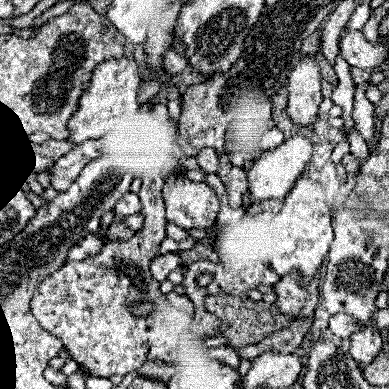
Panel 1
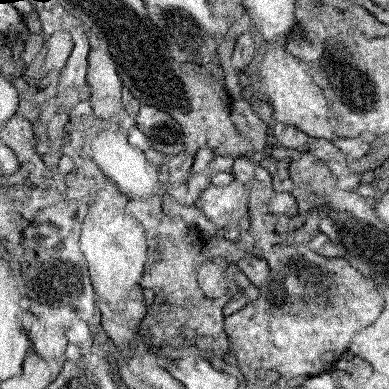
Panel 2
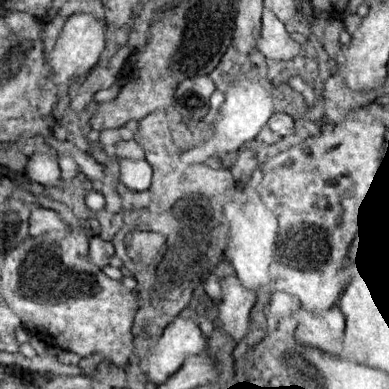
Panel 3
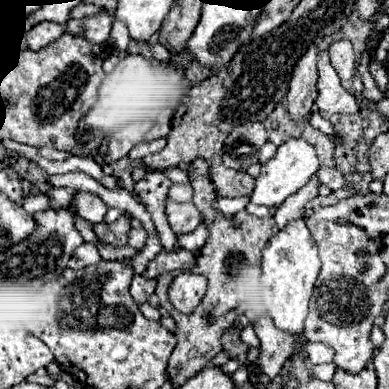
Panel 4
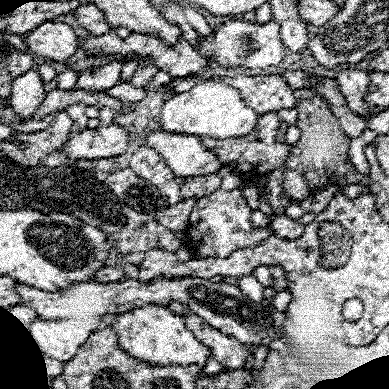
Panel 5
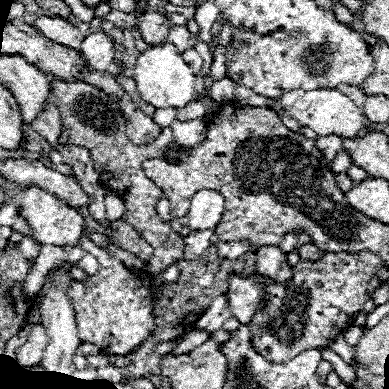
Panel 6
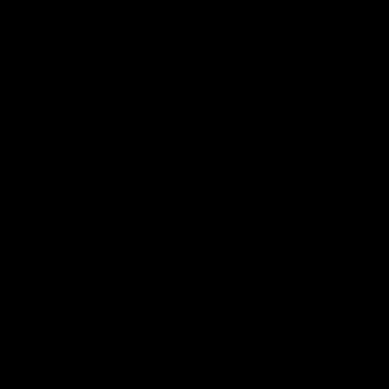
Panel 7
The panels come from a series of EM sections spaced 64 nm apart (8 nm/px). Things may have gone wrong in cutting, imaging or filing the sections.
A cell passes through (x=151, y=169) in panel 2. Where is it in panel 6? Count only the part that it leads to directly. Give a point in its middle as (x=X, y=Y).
(x=163, y=77)

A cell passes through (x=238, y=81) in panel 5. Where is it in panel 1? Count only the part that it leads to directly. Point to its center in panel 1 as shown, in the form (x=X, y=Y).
(x=291, y=299)

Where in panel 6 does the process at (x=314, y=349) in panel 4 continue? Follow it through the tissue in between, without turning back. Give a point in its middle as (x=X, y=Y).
(x=378, y=108)

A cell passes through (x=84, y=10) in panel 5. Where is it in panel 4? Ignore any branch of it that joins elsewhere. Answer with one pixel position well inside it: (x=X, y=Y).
(x=367, y=241)

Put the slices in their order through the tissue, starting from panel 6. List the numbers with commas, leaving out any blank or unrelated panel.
6, 3, 4, 2, 1, 5

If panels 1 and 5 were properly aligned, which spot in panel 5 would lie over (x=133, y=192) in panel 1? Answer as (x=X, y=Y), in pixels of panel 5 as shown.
(x=230, y=279)

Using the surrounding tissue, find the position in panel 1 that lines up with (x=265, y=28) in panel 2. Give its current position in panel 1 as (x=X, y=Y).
(x=143, y=28)

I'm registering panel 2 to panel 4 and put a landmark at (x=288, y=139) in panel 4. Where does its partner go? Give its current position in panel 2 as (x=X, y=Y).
(x=115, y=122)

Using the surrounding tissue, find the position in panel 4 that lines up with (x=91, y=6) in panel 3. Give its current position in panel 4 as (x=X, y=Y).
(x=149, y=45)

